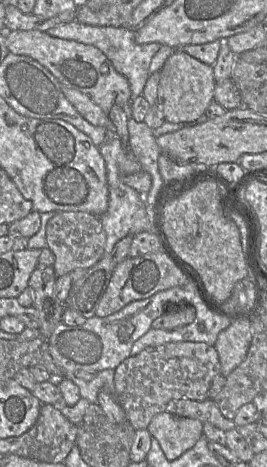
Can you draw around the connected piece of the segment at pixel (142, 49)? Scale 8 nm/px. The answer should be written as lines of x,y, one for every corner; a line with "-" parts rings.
77,20
50,28
46,33
53,37
73,40
98,48
109,59
115,70
127,78
132,93
131,102
135,97
142,95
149,77
150,63
161,47
159,43
137,44
135,32
125,27
85,25

